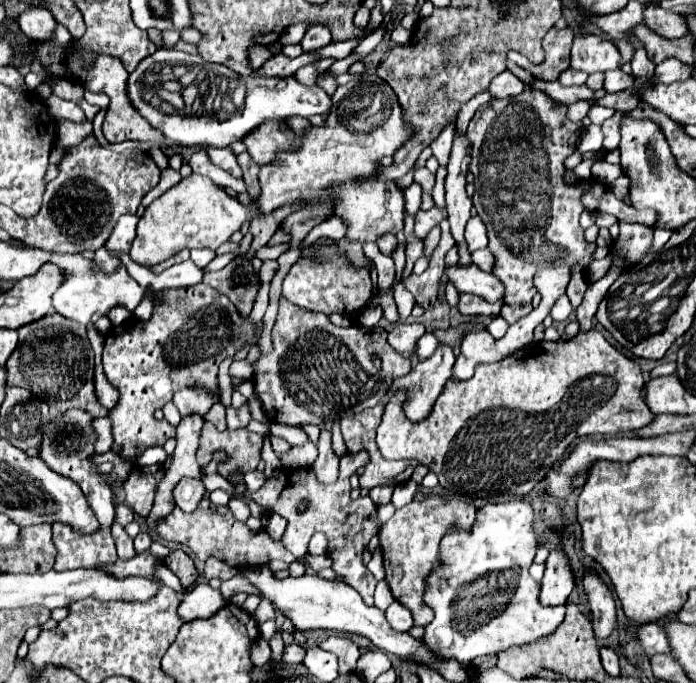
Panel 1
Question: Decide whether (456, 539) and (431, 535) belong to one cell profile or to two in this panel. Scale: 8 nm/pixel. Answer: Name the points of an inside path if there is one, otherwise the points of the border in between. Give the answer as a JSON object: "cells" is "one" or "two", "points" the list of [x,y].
{"cells":"two","points":[[438,556],[441,539],[446,536],[452,524],[457,524],[460,528],[468,530],[472,527]]}

